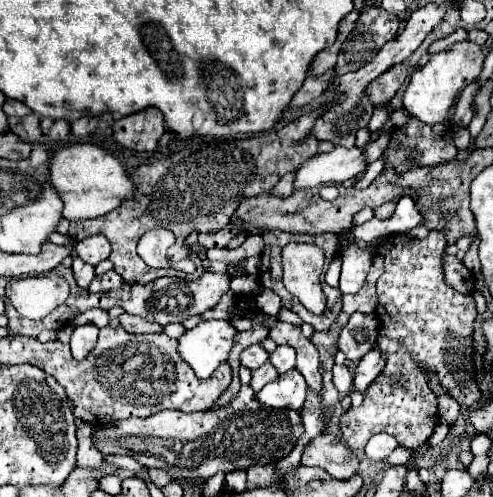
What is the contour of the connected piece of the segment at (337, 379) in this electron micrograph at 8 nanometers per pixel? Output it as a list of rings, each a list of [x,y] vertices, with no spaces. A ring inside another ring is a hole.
[[[334,365],[334,385],[340,393],[350,393],[352,373],[346,365]]]

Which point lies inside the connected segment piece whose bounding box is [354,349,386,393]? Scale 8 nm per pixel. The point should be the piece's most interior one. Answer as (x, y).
(372, 363)

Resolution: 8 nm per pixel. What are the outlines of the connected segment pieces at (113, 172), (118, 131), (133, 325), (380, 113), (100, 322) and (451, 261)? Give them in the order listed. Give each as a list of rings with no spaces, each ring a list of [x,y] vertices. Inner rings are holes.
[[[78,143],[56,149],[50,155],[48,171],[50,185],[58,191],[60,199],[64,201],[62,217],[68,221],[102,217],[122,205],[122,201],[134,191],[130,175],[124,171],[122,163],[108,151],[90,143]]]
[[[154,107],[114,121],[114,141],[126,149],[140,153],[154,151],[164,131],[164,119]]]
[[[120,315],[120,325],[130,331],[130,333],[162,333],[164,327],[160,323],[152,323],[152,321],[146,321],[142,317],[136,317],[136,315]]]
[[[386,105],[376,107],[376,111],[374,111],[374,115],[372,115],[370,123],[368,123],[368,131],[370,131],[370,133],[376,133],[376,131],[384,125],[384,121],[386,121],[386,113],[388,113],[388,107],[386,107]]]
[[[88,309],[84,313],[80,313],[70,325],[72,327],[78,327],[78,325],[86,325],[86,323],[94,323],[96,327],[106,327],[110,321],[108,317],[108,311],[102,311],[102,309]]]
[[[452,253],[442,255],[442,265],[444,265],[444,279],[446,285],[456,289],[458,293],[474,293],[474,275],[460,263]]]

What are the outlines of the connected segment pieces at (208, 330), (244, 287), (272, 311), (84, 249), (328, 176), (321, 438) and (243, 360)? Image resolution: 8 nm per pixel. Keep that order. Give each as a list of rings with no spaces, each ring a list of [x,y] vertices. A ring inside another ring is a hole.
[[[200,321],[194,329],[186,331],[180,339],[178,339],[178,353],[182,357],[182,361],[186,361],[194,373],[198,375],[198,379],[208,379],[216,369],[218,365],[222,365],[232,349],[232,343],[234,343],[234,335],[236,331],[232,329],[232,325],[228,321]]]
[[[244,275],[241,277],[233,278],[230,282],[230,289],[240,296],[254,295],[261,289],[258,277],[251,275]]]
[[[262,289],[260,293],[256,293],[256,303],[258,303],[258,307],[260,307],[266,315],[278,319],[278,313],[280,313],[280,309],[282,309],[282,301],[280,301],[280,297],[278,297],[274,291]]]
[[[92,235],[88,239],[78,241],[76,247],[74,247],[74,251],[76,251],[76,255],[82,261],[86,261],[90,265],[98,265],[100,261],[108,259],[108,255],[110,255],[110,243],[108,243],[108,239],[104,235]]]
[[[334,147],[334,151],[316,155],[308,159],[304,165],[300,165],[300,169],[296,171],[294,187],[310,189],[318,185],[344,183],[346,179],[352,179],[358,173],[364,173],[366,167],[368,163],[362,149]]]
[[[322,433],[304,447],[300,465],[324,467],[334,479],[348,479],[358,473],[356,455],[344,445],[338,435]]]
[[[250,345],[248,349],[242,351],[240,355],[240,365],[248,367],[248,369],[258,369],[260,365],[264,365],[268,361],[268,353],[260,347],[260,345]]]

